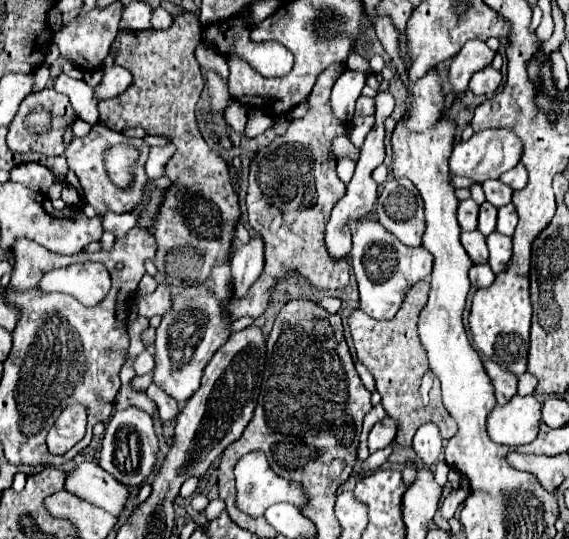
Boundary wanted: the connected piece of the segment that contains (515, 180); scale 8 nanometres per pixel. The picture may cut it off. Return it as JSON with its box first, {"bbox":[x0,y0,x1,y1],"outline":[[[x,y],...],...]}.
{"bbox":[500,164,528,190],"outline":[[[518,164],[516,168],[512,168],[512,170],[508,170],[506,174],[502,174],[500,180],[502,180],[504,184],[512,186],[514,190],[522,190],[522,188],[526,186],[526,182],[528,182],[528,172],[526,172],[526,168],[524,168],[522,164]]]}

